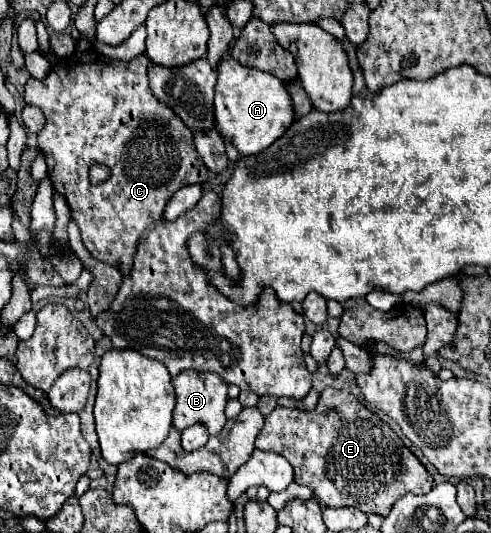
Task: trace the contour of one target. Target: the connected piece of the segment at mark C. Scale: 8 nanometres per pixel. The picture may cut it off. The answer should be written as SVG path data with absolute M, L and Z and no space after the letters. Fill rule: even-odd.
M96 50L74 52L70 58L60 60L60 62L48 72L48 76L46 76L44 80L34 80L34 78L30 78L28 84L26 84L26 94L24 94L24 102L26 102L26 104L38 106L38 108L44 112L44 116L46 116L46 124L44 124L44 128L38 132L38 148L44 152L44 158L46 158L46 164L48 164L48 176L50 176L50 180L52 180L54 190L56 190L58 194L62 194L62 196L66 198L68 206L70 206L71 216L76 220L76 224L78 224L82 242L86 250L88 250L94 258L98 258L98 260L102 260L102 262L106 262L106 264L118 266L122 274L128 274L128 272L130 272L130 268L132 268L132 256L134 256L134 252L136 252L136 242L138 242L138 238L162 218L164 208L166 208L168 200L172 198L172 194L174 194L178 188L182 188L182 186L204 184L204 182L208 180L208 168L204 166L202 158L198 156L198 152L196 152L196 148L194 148L192 132L184 126L184 122L182 122L168 106L160 104L160 102L152 96L152 92L150 92L150 88L148 88L148 76L146 76L148 64L150 64L150 60L148 60L146 54L142 54L142 56L138 56L138 58L130 60L130 62L124 62L124 60L108 58L108 56L104 56L104 54L96 52ZM92 162L104 164L104 166L108 166L108 168L112 170L112 176L110 176L106 182L98 184L98 186L92 186L92 184L90 184L88 168L90 168Z

